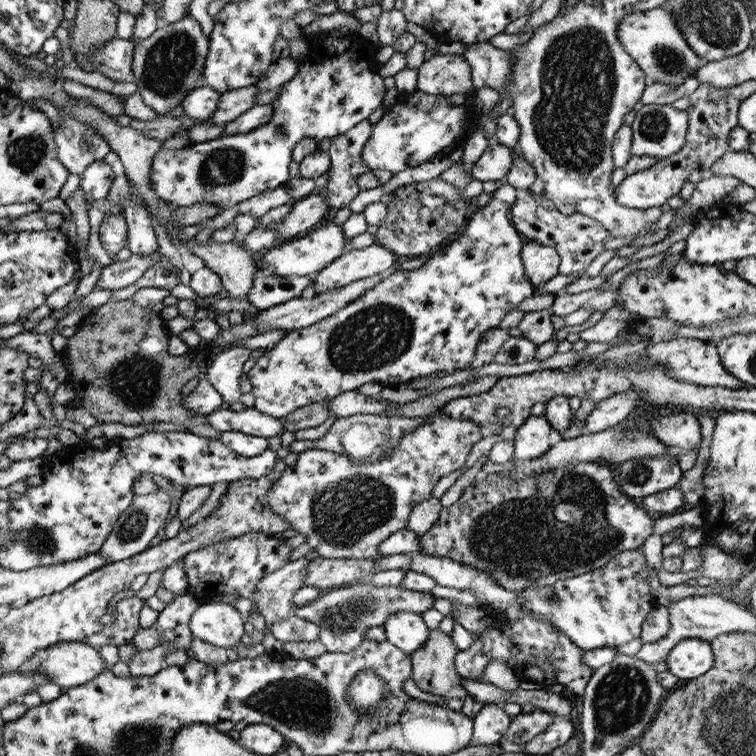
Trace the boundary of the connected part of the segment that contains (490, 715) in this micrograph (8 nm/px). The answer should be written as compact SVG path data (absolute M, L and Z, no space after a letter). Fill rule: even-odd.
M485 704L472 718L471 746L497 743L506 732L511 718L501 709L501 705Z

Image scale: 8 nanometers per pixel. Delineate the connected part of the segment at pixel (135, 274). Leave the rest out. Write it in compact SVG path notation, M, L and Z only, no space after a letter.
M158 250L148 257L131 253L125 261L115 261L102 267L96 286L98 289L107 288L111 290L129 286L129 284L137 282L141 274L161 257Z

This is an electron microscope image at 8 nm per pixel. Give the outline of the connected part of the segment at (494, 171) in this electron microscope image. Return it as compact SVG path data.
M498 142L488 144L471 167L472 178L487 182L487 180L503 180L507 169L511 166L510 148Z

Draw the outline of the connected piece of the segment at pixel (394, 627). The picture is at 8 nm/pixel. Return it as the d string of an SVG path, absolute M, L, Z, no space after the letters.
M407 611L388 614L380 627L384 640L408 655L422 645L428 633L422 616Z

